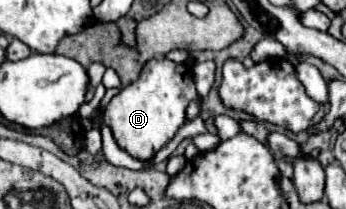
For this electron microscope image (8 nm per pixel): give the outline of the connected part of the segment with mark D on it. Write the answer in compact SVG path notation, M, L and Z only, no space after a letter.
M153 58L143 66L135 82L121 88L119 94L111 98L105 108L103 122L111 128L119 148L129 152L133 158L147 160L185 124L185 108L193 98L197 98L197 90L191 68L167 58Z

